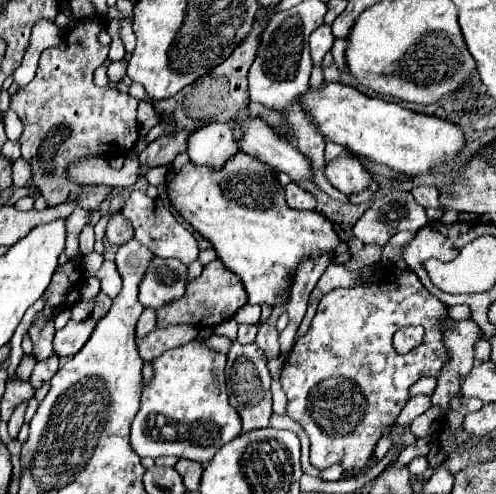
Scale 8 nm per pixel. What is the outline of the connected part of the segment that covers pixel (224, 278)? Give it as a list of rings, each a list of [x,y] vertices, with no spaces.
[[[219,260],[209,262],[203,268],[203,274],[187,284],[187,290],[179,302],[171,302],[157,310],[157,328],[165,328],[169,324],[191,324],[197,328],[213,328],[237,314],[241,306],[247,304],[247,294],[241,280],[229,272]]]

